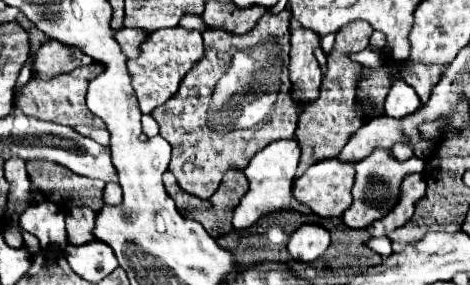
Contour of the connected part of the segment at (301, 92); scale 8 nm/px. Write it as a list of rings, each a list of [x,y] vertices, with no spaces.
[[[291,30],[291,64],[289,74],[295,82],[295,96],[301,102],[311,102],[319,96],[321,68],[315,58],[315,48],[321,48],[321,36],[313,30]]]

